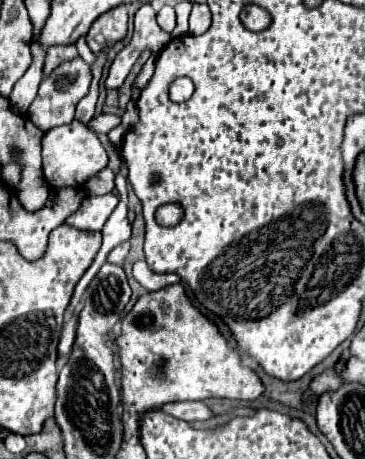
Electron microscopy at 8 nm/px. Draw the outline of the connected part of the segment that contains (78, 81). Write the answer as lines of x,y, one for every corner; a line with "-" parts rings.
76,57
68,63
60,63
60,67
56,67
56,71
52,71
42,83
40,83
40,91
38,97
34,99
34,103
28,109
28,119
32,119
32,123
36,123
36,127
40,127
40,131
50,131
52,127
70,123
74,119
74,109
78,105
78,101
88,93
92,81
92,71
90,65
84,63
82,57

